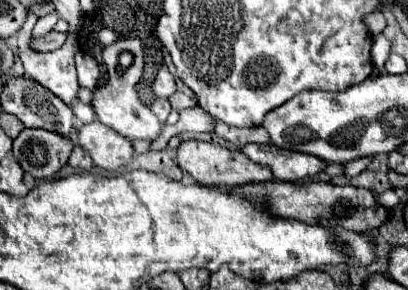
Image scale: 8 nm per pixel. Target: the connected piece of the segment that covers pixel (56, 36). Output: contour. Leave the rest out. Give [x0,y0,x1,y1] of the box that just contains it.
[31,30,67,52]

